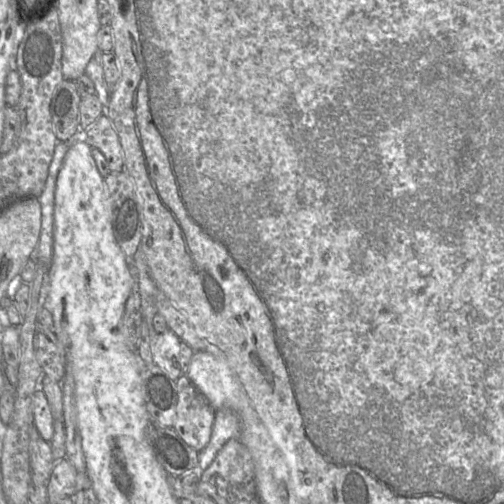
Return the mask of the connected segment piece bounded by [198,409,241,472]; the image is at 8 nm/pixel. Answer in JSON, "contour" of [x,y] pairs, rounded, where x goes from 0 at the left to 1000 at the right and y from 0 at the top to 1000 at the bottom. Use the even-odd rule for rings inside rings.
{"contour":[[[433,812],[417,875],[395,897],[395,931],[405,935],[425,915],[437,891],[458,871],[472,871],[478,839],[472,823],[448,812]]]}

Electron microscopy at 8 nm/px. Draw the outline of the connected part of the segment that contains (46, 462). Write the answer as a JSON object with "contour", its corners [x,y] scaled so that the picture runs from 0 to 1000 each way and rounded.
{"contour":[[[67,855],[58,881],[62,958],[93,964],[107,929],[99,879]]]}

